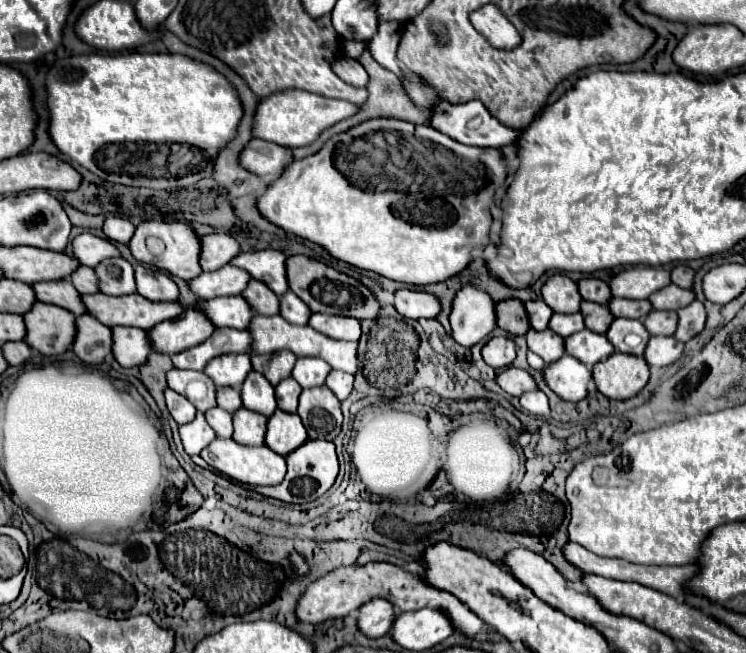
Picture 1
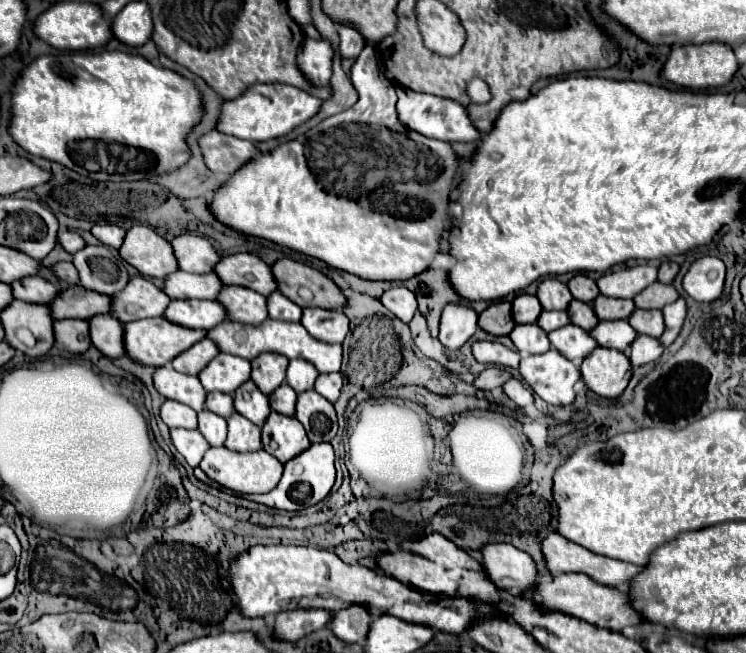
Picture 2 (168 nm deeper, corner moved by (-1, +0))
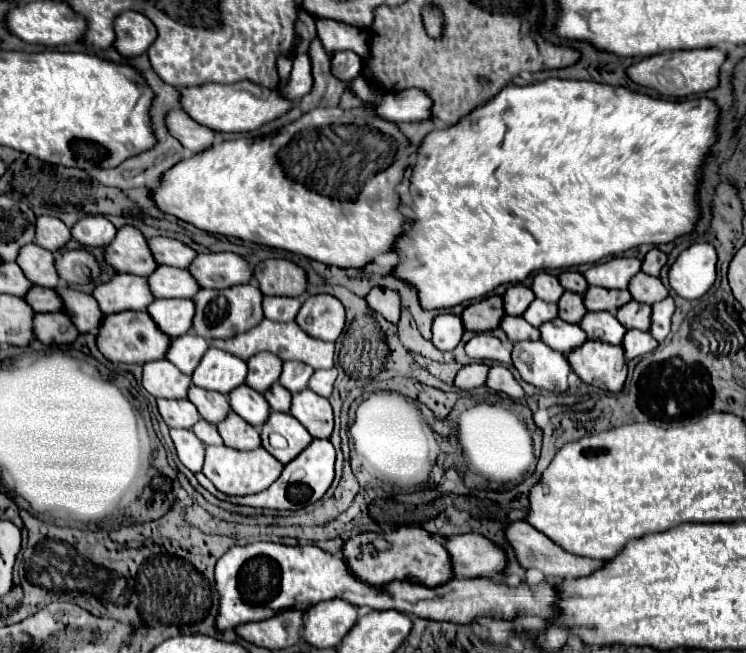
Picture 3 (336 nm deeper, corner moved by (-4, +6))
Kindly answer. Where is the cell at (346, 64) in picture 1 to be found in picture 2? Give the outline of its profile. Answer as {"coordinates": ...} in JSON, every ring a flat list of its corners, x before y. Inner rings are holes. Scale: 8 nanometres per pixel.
{"coordinates":[[365,46,363,48,363,52,357,56,355,64,351,66,349,78,351,78,353,86,359,92,359,102,353,108,349,108,349,110,345,110,341,114,335,114,335,116,323,120,313,130,309,130,305,136,299,136,297,140,291,140,287,144,281,144,271,154,263,154,263,156,255,158,253,162,245,164,215,194,215,198,211,202,211,210,213,210,213,214,223,224,227,224,231,228,237,228,237,230,241,230,245,234,253,234,253,236,259,236,259,238,273,240,273,242,277,242,281,246,287,246,291,250,297,250,301,254,319,258,319,260,327,262,333,268,351,272,351,274,355,274,359,278,367,278,367,280,407,280,407,278,413,278,415,274,421,274,433,262,435,254,441,252,441,240,445,238,445,234,451,228,455,228,453,214,449,210,449,202,451,202,451,192,457,188,457,182,461,178,461,166,459,166,461,160,459,160,457,152,453,150,453,146,449,142,427,138,427,136,423,136,423,134,419,134,415,130,409,130,403,122,399,122,397,108,395,108,395,102,397,102,395,88,385,78,385,74,379,70,379,64,377,64,373,46]]}

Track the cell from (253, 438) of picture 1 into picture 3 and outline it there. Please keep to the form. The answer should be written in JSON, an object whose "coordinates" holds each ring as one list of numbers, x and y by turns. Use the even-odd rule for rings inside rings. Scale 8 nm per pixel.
{"coordinates":[[230,412,216,428,224,444,234,450,254,450,260,446,258,430,242,420,236,412]]}

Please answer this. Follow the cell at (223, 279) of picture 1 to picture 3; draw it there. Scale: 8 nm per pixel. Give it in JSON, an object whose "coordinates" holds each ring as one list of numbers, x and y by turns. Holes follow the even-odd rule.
{"coordinates":[[158,266,148,278,154,298,192,298,198,292,198,284,188,270]]}

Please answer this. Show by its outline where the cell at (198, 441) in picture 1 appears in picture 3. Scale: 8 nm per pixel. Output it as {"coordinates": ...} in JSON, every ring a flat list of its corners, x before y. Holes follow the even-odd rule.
{"coordinates":[[170,430,178,460,194,474,202,470,204,462,204,444,194,436,192,430]]}

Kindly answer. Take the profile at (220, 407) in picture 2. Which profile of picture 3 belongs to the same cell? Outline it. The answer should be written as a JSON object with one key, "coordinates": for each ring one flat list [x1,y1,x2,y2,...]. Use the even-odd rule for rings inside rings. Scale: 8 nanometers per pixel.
{"coordinates":[[198,386,190,388,188,400,198,408,200,416,210,424,218,424,230,412,230,404,228,404,228,398,224,394,202,390]]}

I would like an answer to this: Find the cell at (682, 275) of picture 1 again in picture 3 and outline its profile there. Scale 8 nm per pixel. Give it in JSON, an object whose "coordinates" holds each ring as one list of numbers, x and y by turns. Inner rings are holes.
{"coordinates":[[652,248,646,256,644,256,644,262,642,262,642,272,650,274,650,276,658,276,660,268,666,264,666,254,658,248]]}

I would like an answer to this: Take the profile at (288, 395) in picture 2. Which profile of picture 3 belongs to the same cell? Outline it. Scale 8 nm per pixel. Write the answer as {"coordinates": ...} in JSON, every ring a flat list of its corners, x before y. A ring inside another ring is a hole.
{"coordinates":[[274,382,274,384,264,392,264,398,266,398,270,410,274,410,274,412,288,412,288,410,290,410,292,394,286,392,286,388,282,388,278,382]]}

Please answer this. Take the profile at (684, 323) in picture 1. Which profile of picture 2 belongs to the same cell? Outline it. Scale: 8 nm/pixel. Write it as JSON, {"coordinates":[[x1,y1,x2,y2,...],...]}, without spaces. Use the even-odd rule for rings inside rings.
{"coordinates":[[679,298,677,302,669,304,663,308,663,318,665,318,665,332,663,336,659,338,663,346,669,346,681,332,683,328,683,322,687,318,687,304,685,304,685,298]]}

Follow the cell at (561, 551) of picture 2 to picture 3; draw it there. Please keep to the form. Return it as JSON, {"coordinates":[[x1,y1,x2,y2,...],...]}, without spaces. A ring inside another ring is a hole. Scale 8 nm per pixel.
{"coordinates":[[512,522,506,526,506,540,512,546,516,560,522,568,538,568,542,570,548,578,578,578,578,576,588,576,590,572,594,572,596,568,602,566,602,560,592,560,592,558,580,558,580,556,570,556,566,550,562,550,560,546,556,546,552,540,548,540,542,532,538,532,536,528,532,528,528,522]]}

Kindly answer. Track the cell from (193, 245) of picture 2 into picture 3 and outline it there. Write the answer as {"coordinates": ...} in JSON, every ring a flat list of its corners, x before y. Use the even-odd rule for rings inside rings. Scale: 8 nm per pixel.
{"coordinates":[[150,238,148,240,152,256,156,264,166,264,174,268,188,268,190,262,196,258,196,252,174,238]]}

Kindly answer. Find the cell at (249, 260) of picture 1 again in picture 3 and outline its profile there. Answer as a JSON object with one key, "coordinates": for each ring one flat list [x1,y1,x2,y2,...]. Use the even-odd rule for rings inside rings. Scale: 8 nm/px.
{"coordinates":[[232,252,198,254,188,270,200,288,230,288,252,280,252,268]]}

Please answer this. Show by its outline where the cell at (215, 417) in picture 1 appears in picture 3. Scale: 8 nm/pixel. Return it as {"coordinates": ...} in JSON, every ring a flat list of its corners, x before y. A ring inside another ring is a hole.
{"coordinates":[[198,420,198,422,194,424,192,432,202,440,204,446,212,446,212,444,214,444,214,446,220,446,220,444,222,444,222,438,220,438,216,426,208,424,206,420]]}

